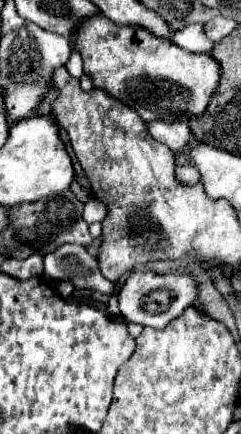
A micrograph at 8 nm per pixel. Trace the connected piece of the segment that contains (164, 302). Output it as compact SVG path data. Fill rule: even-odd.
M131 272L119 290L119 310L123 320L149 328L163 328L175 314L181 314L195 300L195 282L185 274L159 276L155 272Z

